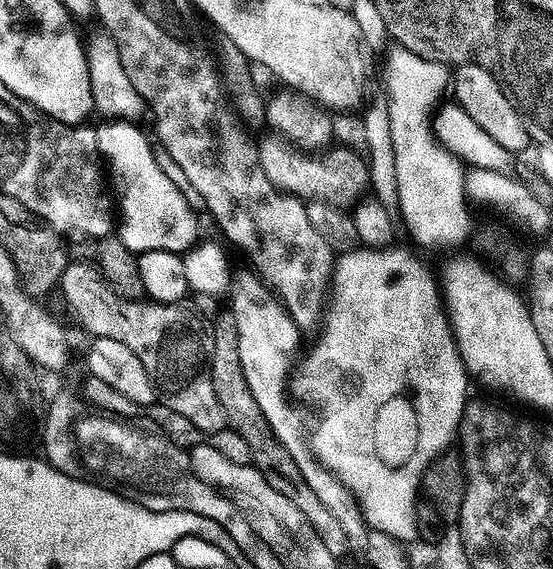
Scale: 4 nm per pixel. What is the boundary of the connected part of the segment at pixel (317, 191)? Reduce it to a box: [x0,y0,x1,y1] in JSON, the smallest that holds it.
[258,133,369,208]

